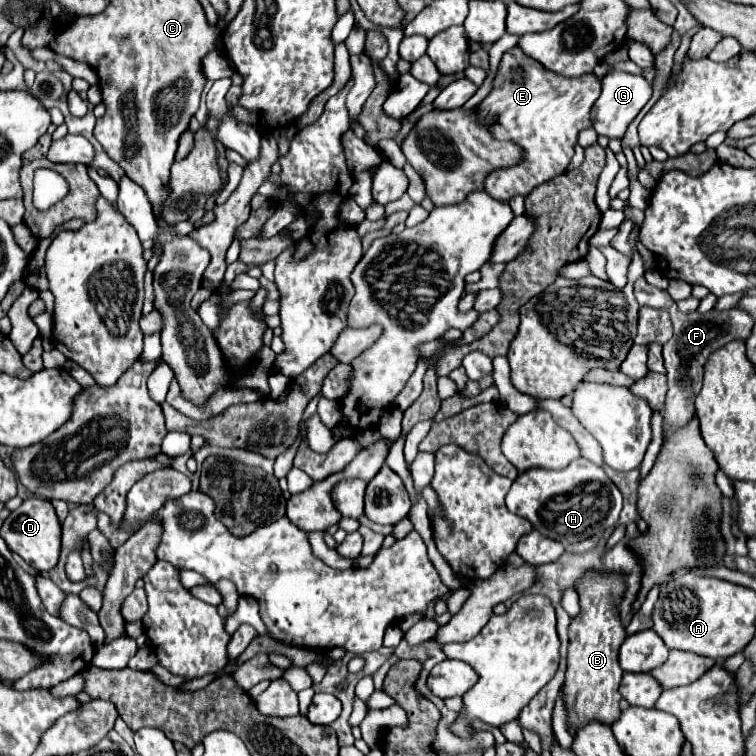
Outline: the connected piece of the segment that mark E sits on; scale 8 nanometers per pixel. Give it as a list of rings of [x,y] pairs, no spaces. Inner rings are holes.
[[[520,47],[504,53],[492,93],[478,105],[480,115],[496,115],[498,125],[492,129],[498,139],[508,139],[524,149],[524,163],[498,169],[486,177],[486,193],[498,201],[510,201],[516,195],[530,195],[540,183],[566,173],[574,155],[578,133],[588,129],[590,109],[600,97],[600,81],[594,75],[580,79],[560,77],[544,69],[538,61],[524,55]]]

